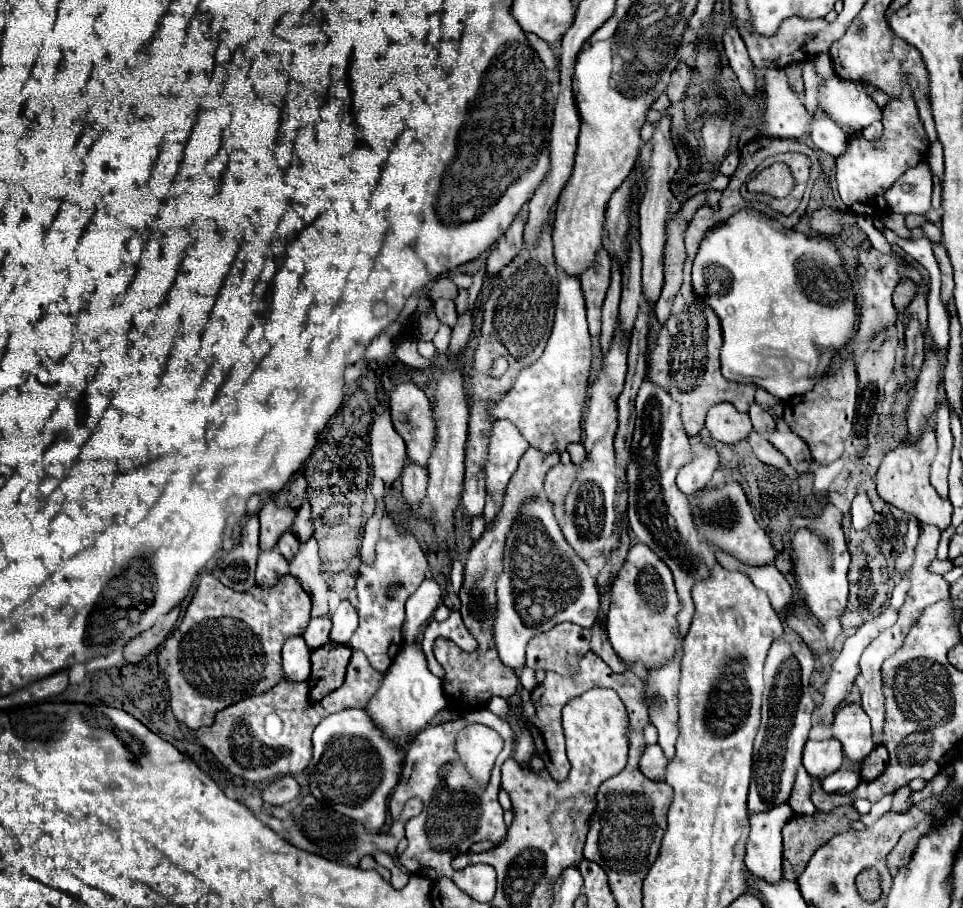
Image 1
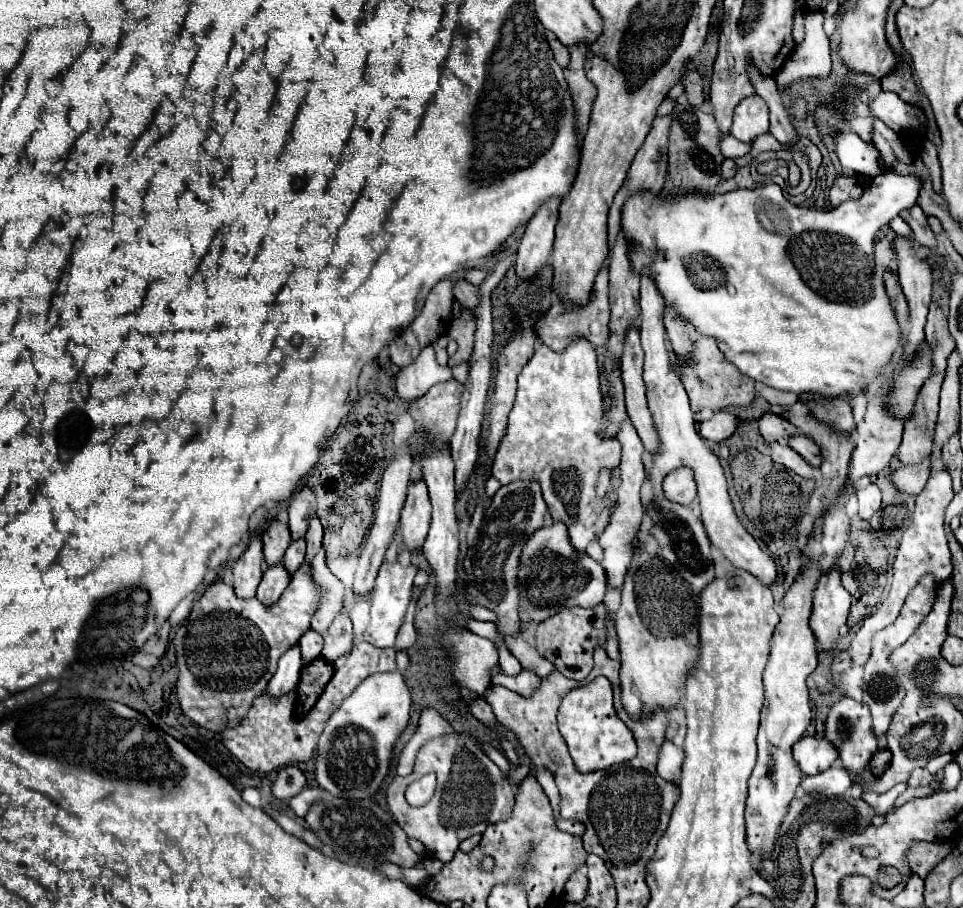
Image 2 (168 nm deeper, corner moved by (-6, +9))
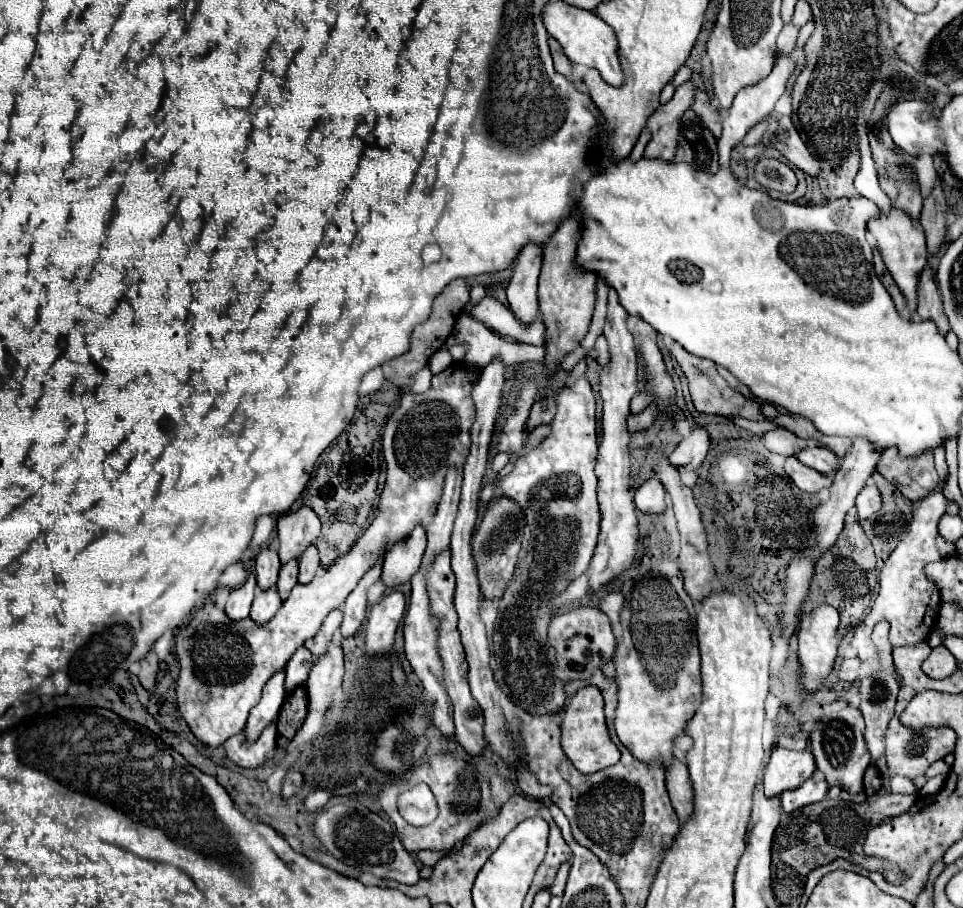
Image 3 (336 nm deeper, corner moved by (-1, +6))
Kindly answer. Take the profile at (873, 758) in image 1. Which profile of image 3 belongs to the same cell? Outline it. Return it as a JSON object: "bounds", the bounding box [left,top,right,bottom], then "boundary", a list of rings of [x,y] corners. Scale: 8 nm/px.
{"bounds":[864,766,882,798],"boundary":[[[870,766],[870,768],[866,770],[866,774],[864,774],[864,792],[866,792],[866,796],[868,796],[868,798],[874,796],[874,794],[880,790],[880,786],[882,786],[880,772],[876,770],[876,766]]]}

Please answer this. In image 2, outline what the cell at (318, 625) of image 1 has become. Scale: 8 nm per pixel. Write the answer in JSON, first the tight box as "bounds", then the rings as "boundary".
{"bounds":[299,629,323,663],"boundary":[[[309,629],[301,639],[299,639],[299,645],[301,645],[301,655],[303,655],[303,663],[311,663],[313,659],[317,659],[321,655],[321,649],[323,649],[323,637],[321,633],[317,633],[315,629]]]}

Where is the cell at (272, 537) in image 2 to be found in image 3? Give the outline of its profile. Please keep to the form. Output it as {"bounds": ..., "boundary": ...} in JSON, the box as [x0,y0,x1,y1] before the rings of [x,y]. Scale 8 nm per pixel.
{"bounds":[254,548,280,590],"boundary":[[[264,548],[264,550],[256,556],[254,562],[256,562],[254,574],[256,574],[258,588],[260,588],[260,590],[270,590],[272,586],[276,586],[276,582],[278,582],[278,570],[280,570],[278,552]]]}

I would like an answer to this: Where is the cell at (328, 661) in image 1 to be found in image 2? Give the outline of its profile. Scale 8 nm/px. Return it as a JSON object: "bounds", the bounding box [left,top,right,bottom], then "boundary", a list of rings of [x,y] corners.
{"bounds":[297,657,335,715],"boundary":[[[317,657],[313,663],[303,667],[301,681],[297,687],[297,691],[299,691],[297,715],[303,715],[315,707],[325,685],[331,681],[333,673],[335,673],[335,667],[331,663],[327,663],[323,657]]]}

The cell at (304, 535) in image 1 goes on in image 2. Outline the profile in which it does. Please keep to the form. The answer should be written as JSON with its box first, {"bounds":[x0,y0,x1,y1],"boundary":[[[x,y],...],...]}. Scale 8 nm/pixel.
{"bounds":[305,515,323,561],"boundary":[[[313,515],[309,519],[309,529],[307,529],[307,535],[305,535],[305,541],[307,541],[307,557],[305,557],[305,561],[311,561],[315,551],[319,551],[321,539],[323,539],[323,525],[321,525],[319,517]]]}

